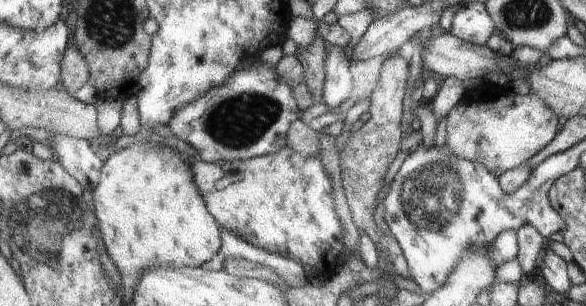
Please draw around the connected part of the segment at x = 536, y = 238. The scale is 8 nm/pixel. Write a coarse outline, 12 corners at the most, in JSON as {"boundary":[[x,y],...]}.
{"boundary":[[533,225],[517,227],[519,263],[535,269],[549,243]]}

